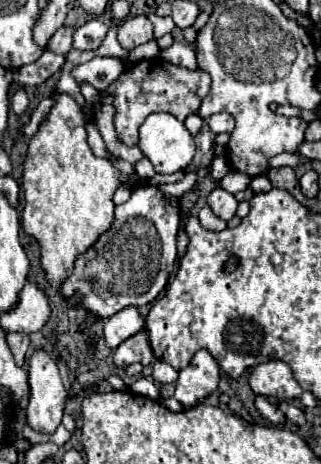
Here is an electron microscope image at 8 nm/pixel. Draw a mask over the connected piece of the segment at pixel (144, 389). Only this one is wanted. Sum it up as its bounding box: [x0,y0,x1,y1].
[131,377,161,401]

